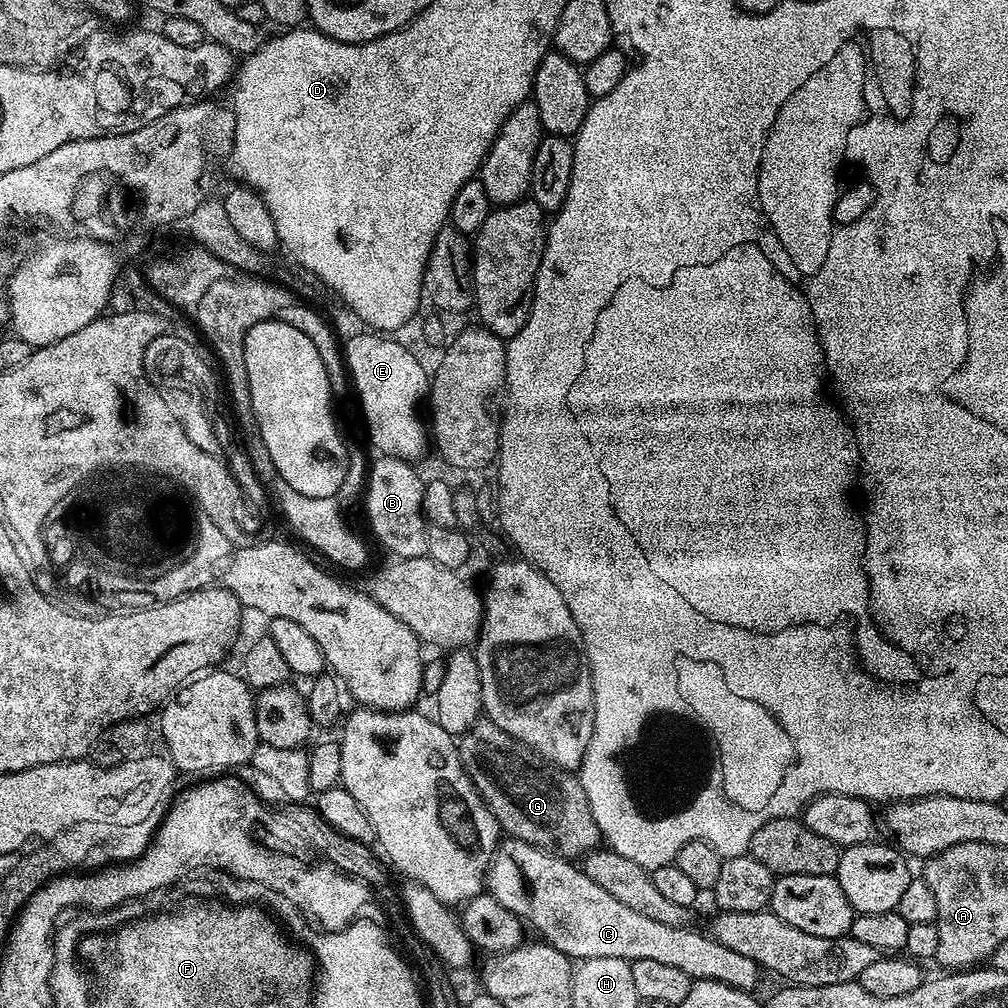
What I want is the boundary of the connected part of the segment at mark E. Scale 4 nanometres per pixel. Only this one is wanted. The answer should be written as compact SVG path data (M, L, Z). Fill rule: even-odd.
M368 334L372 336L356 336L348 344L348 350L346 346L346 367L347 371L350 373L351 383L354 385L354 388L357 388L360 391L360 404L364 407L364 420L368 423L368 432L372 435L372 440L377 444L381 449L379 450L385 456L397 456L399 460L406 460L409 462L416 462L416 459L424 452L424 440L426 444L426 424L420 421L420 404L422 408L422 401L425 399L426 393L430 388L430 376L426 371L424 373L424 368L420 365L420 360L407 348L404 344L399 344L396 341L396 338L389 338L384 334Z

